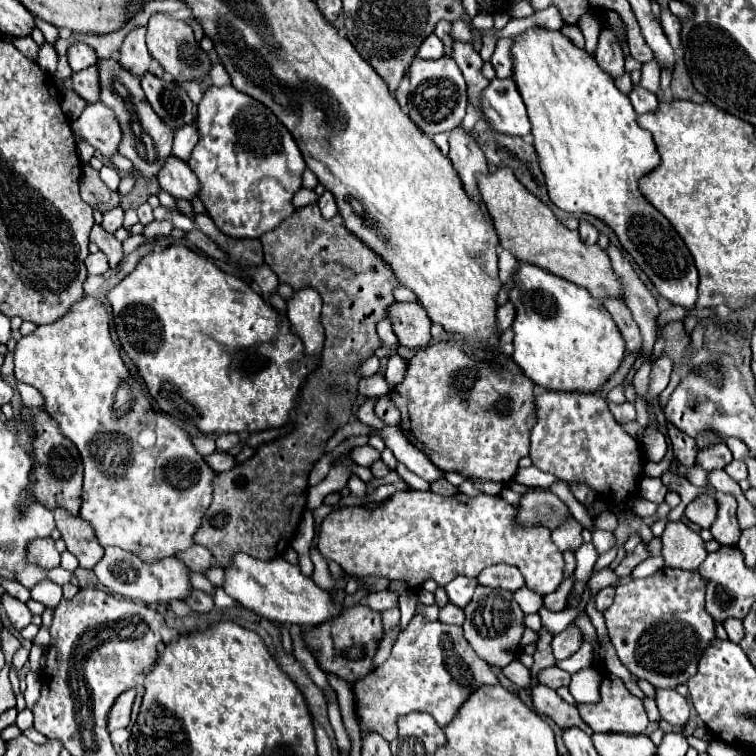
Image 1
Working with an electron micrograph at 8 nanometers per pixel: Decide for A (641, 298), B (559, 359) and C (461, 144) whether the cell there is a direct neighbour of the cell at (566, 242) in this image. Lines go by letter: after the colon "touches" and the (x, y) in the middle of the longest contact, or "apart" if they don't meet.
A: touches (615, 274)
B: touches (562, 278)
C: touches (477, 182)

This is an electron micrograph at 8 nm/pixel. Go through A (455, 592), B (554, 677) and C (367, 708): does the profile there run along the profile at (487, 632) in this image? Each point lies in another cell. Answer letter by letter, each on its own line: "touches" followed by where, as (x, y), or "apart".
A: touches (471, 598)
B: apart
C: touches (472, 648)

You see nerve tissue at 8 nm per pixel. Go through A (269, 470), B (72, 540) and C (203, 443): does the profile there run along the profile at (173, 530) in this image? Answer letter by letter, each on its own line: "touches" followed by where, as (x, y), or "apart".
A: touches (206, 509)
B: touches (91, 530)
C: touches (196, 448)

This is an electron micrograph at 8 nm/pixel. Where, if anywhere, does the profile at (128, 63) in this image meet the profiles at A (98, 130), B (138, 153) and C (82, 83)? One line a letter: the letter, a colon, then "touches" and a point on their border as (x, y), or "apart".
A: apart
B: touches (126, 69)
C: apart

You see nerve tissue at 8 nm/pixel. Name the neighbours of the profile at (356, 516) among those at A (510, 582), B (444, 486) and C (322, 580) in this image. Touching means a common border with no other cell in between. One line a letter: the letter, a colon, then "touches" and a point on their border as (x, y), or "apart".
A: touches (506, 564)
B: touches (441, 494)
C: touches (320, 552)

